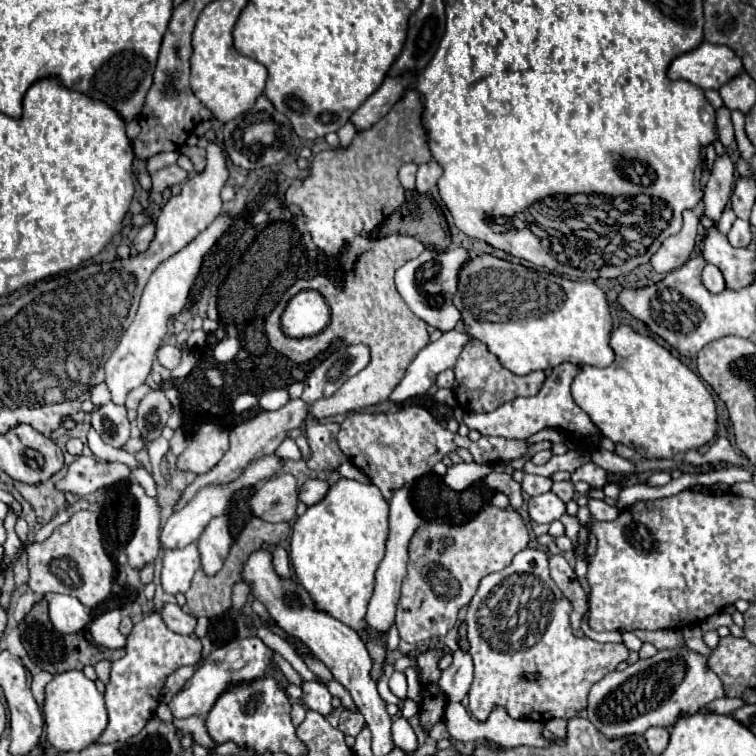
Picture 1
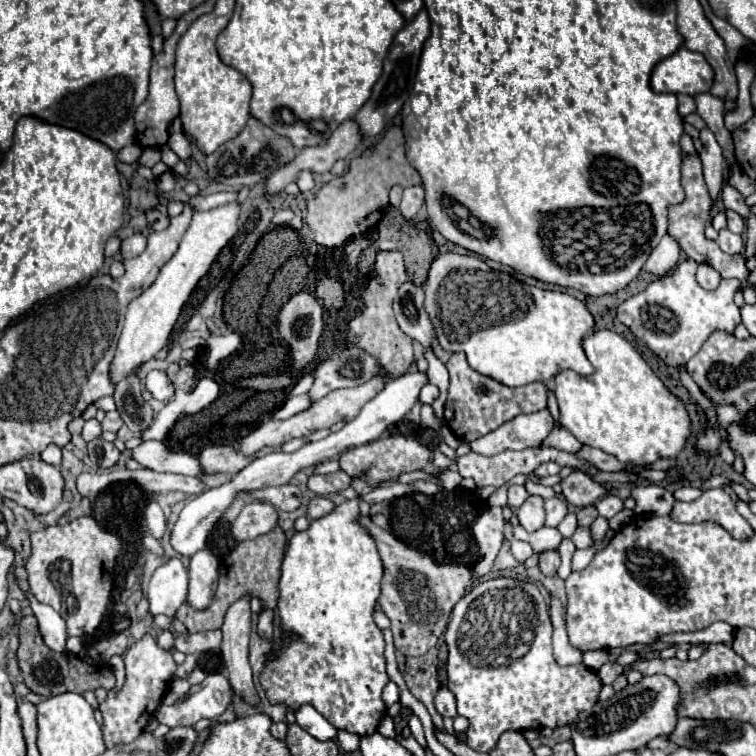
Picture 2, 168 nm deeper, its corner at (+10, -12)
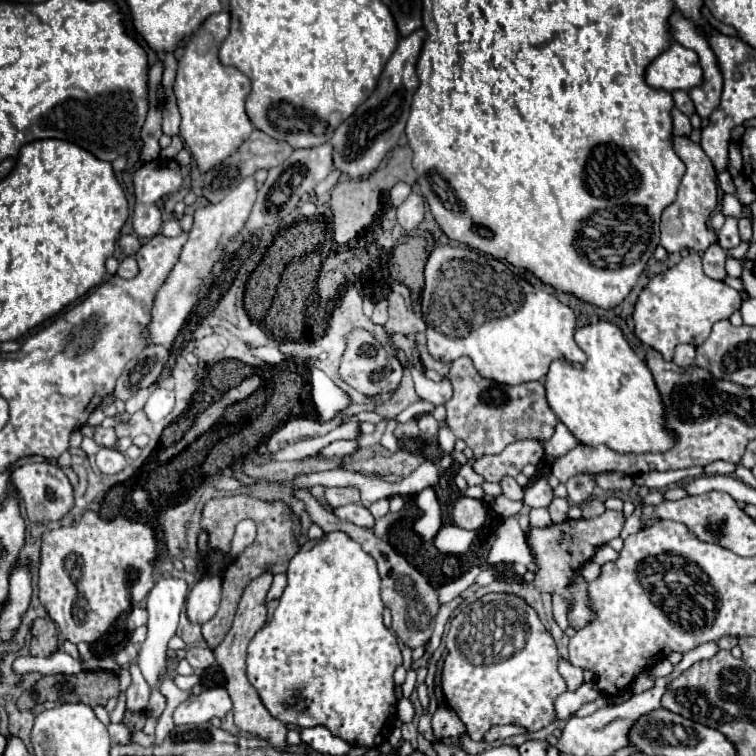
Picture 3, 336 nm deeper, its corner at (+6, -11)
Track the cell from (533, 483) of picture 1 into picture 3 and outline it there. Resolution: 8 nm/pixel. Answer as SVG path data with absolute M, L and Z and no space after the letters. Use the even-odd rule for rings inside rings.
M506 477L506 479L502 479L500 487L502 487L502 493L504 493L508 499L512 499L512 501L522 501L522 499L524 499L524 489L516 483L516 479Z

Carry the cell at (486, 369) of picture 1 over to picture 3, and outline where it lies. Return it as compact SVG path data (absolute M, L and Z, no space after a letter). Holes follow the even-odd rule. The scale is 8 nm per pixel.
M460 357L452 361L448 379L454 387L452 399L446 403L448 425L454 431L454 435L474 451L474 457L486 453L496 455L506 445L518 439L546 441L554 433L558 419L548 405L546 389L542 381L530 381L522 385L502 385L478 375L478 371L474 369L468 357ZM530 395L532 395L532 405L530 405Z

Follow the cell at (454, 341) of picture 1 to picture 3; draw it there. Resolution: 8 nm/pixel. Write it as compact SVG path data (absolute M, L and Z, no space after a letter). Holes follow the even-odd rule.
M342 439L342 441L332 441L330 445L326 445L318 455L314 455L316 459L338 459L344 455L350 455L358 449L358 439Z

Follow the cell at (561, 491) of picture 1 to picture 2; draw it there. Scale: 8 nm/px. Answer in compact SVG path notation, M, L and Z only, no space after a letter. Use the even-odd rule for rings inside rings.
M556 496L544 500L544 510L546 510L546 522L544 524L550 528L556 528L564 520L564 516L568 514L566 502L562 498L556 498Z

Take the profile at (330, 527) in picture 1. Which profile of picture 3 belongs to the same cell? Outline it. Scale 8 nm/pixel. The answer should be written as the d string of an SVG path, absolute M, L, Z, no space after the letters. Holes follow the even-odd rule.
M332 531L326 533L322 539L310 539L308 543L304 543L300 547L300 551L290 559L288 571L288 585L280 597L280 603L272 615L272 621L262 627L254 639L250 641L248 647L248 679L250 683L256 687L256 691L260 693L262 703L266 705L266 709L270 711L270 715L274 715L276 719L280 719L282 723L290 723L290 725L298 725L298 727L314 727L314 725L324 725L332 731L332 735L338 735L340 739L348 741L354 747L378 747L382 745L392 727L394 727L394 717L396 717L396 695L394 695L394 679L392 673L398 665L402 665L402 655L398 649L398 641L394 637L392 631L388 631L382 623L382 599L380 599L380 573L378 573L378 565L374 561L374 557L370 553L366 553L362 549L360 543L356 543L350 535L346 535L344 531Z

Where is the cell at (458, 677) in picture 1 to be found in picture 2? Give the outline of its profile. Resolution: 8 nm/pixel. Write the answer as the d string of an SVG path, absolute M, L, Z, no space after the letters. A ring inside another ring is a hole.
M444 686L438 690L436 698L434 698L434 704L436 704L436 710L442 718L454 718L456 716L456 700L454 700L454 694Z

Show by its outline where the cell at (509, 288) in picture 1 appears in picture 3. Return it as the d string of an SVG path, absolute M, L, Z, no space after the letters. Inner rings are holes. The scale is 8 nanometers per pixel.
M438 245L428 257L424 273L426 287L422 291L422 313L426 321L428 351L434 359L454 361L466 355L472 359L482 377L506 385L522 385L544 379L552 361L560 357L572 363L586 363L584 351L574 341L576 313L554 295L532 287L522 277L512 275L512 271L498 259L466 247Z

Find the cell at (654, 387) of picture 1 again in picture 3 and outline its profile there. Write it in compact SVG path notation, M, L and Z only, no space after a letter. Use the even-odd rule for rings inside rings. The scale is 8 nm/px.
M598 321L594 325L586 325L576 329L574 335L578 347L586 353L584 365L574 365L570 361L558 359L550 365L550 371L544 379L546 397L556 413L556 417L566 423L572 435L584 445L606 445L618 453L666 453L676 443L676 433L666 429L664 417L664 403L660 391L652 379L652 373L644 361L634 353L630 343L626 341L624 333L610 321Z

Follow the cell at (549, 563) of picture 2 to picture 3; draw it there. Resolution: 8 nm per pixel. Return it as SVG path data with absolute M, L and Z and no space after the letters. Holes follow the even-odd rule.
M554 593L554 595L556 595L554 597L554 619L566 631L566 627L568 627L568 605L566 605L566 599L562 595L558 595L558 593Z

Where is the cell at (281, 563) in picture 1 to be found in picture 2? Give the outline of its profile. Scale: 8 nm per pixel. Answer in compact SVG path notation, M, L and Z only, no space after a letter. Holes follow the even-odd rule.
M220 630L200 632L200 634L180 634L176 636L174 648L182 654L204 654L204 652L218 650L220 642L222 642Z

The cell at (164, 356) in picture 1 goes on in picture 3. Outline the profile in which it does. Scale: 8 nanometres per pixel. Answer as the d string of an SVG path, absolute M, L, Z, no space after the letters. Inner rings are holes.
M156 385L150 393L150 399L146 401L146 415L150 421L160 421L164 419L170 411L174 409L174 391L166 389L162 385Z

